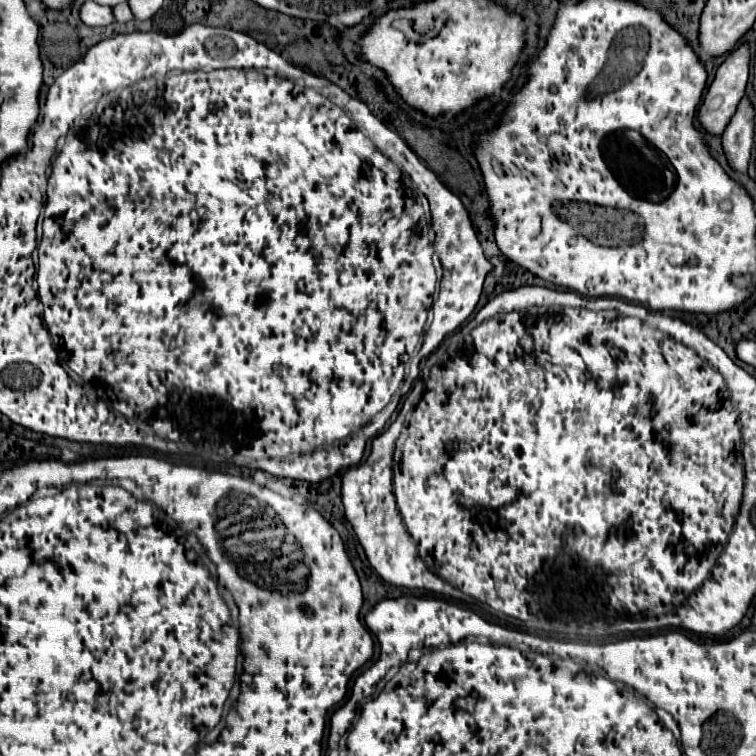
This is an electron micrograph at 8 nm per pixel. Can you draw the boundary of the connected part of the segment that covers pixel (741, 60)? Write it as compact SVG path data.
M740 44L726 60L724 64L718 66L716 70L716 76L704 96L704 102L700 106L700 112L698 112L698 120L702 124L702 128L712 134L712 136L722 136L724 128L728 126L730 118L734 116L742 96L744 96L744 90L746 90L746 82L748 82L748 70L750 70L750 50L748 50L748 44Z

